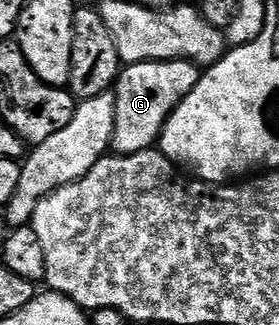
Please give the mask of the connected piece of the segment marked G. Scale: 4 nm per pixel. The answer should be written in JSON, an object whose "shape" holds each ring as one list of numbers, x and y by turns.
{"shape":[[187,59,132,63,119,70,118,78,112,88,116,115,114,117,114,139,112,151,115,155,131,155,149,151,161,140,166,118,174,112,192,93,198,83,200,69]]}

